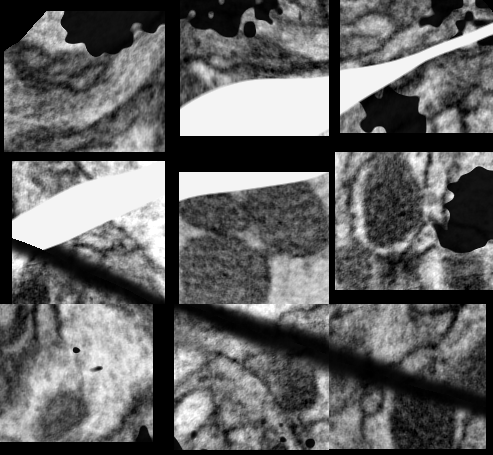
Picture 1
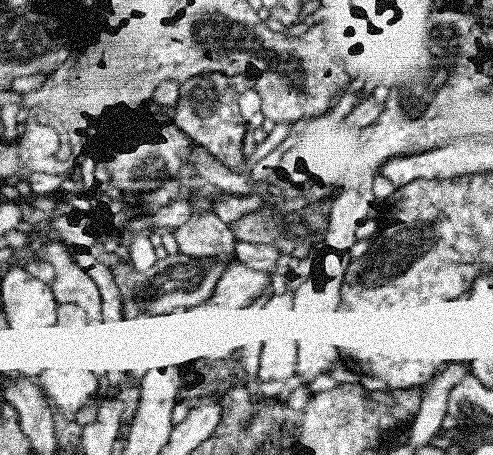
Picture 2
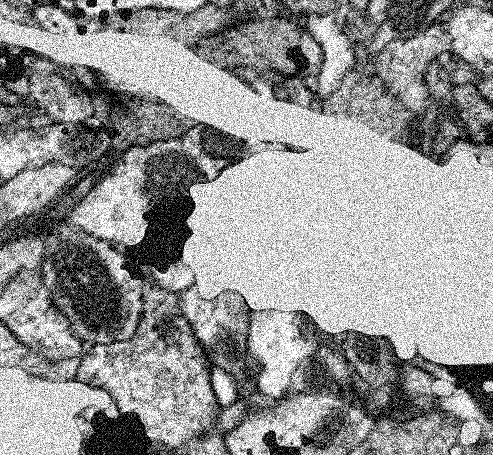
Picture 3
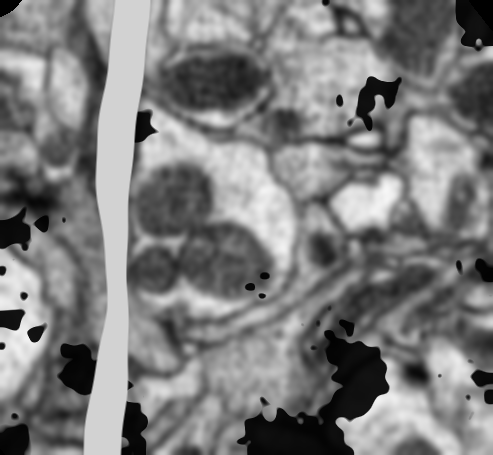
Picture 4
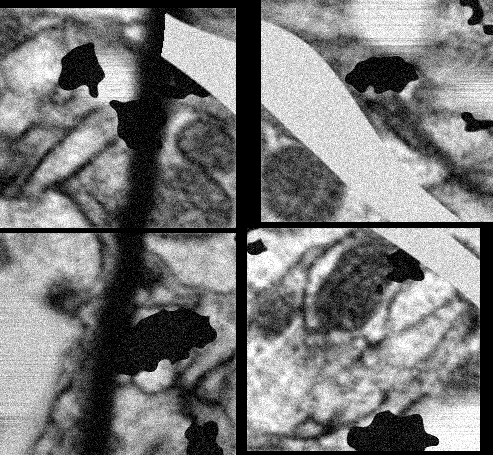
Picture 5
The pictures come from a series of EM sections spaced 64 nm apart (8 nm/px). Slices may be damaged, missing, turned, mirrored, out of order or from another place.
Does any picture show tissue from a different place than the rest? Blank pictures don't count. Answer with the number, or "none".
2

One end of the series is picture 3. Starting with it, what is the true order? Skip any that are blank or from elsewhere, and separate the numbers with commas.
3, 4, 5, 1

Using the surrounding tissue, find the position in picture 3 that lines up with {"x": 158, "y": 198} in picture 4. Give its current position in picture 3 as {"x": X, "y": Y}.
{"x": 160, "y": 174}

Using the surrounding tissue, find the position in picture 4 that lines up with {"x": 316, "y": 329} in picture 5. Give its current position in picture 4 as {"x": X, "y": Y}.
{"x": 269, "y": 85}

